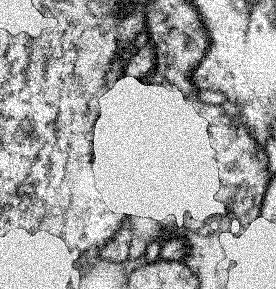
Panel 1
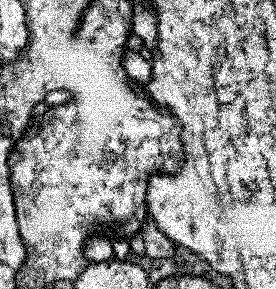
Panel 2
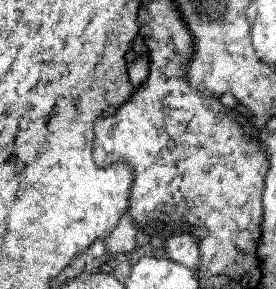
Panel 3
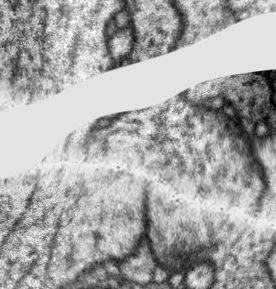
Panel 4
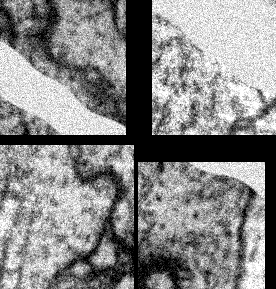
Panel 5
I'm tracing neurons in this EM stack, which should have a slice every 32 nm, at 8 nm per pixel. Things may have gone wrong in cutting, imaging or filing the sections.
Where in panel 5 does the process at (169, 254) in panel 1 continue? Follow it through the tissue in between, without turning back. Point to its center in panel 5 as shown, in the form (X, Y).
(159, 285)

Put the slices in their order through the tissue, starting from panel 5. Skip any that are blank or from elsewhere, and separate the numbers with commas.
5, 3, 4, 2, 1

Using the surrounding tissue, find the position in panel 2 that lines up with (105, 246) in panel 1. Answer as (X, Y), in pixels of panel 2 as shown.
(170, 246)

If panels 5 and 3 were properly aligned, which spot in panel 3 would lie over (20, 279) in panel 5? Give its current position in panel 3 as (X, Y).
(41, 257)

